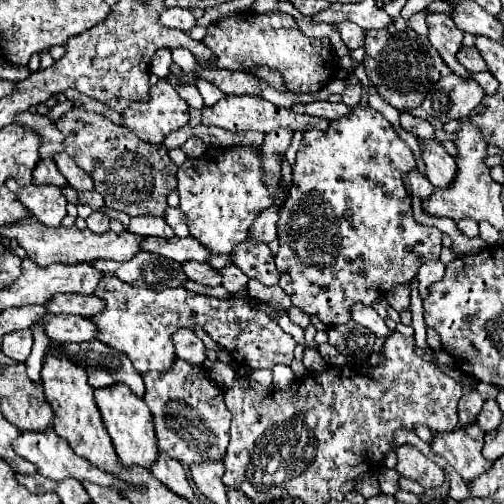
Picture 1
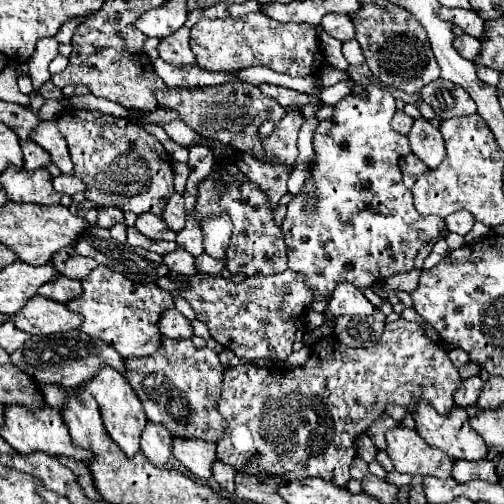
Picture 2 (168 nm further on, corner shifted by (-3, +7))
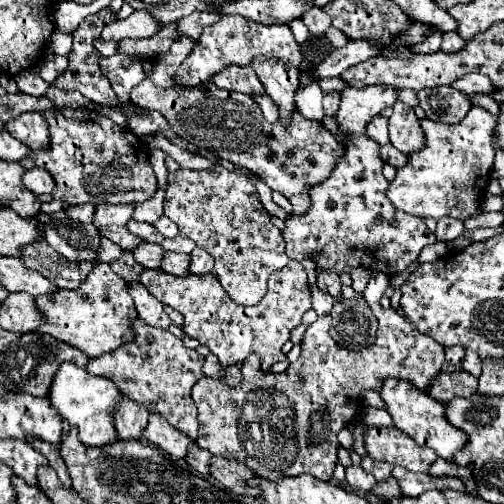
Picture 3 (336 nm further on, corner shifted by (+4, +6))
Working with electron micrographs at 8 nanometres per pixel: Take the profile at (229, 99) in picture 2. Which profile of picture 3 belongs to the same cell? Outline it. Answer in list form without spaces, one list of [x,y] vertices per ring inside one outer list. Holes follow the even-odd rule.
[[[145,79],[133,87],[131,103],[159,111],[179,137],[199,149],[207,149],[219,159],[251,169],[273,191],[283,193],[291,201],[293,213],[305,213],[309,209],[309,189],[329,177],[335,159],[345,151],[321,121],[309,121],[295,113],[289,127],[271,125],[263,121],[263,113],[253,97],[219,89],[211,81],[197,87],[161,89]]]

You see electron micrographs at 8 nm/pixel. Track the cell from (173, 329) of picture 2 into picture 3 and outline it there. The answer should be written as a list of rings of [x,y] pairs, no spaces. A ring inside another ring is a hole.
[[[131,283],[129,293],[131,293],[133,301],[135,301],[135,309],[137,309],[139,317],[147,325],[155,325],[159,329],[169,329],[171,327],[171,319],[163,311],[163,303],[159,299],[155,299],[141,283]]]

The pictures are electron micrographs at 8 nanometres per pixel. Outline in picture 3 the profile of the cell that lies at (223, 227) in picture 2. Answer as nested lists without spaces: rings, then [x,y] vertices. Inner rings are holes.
[[[193,249],[191,251],[191,267],[189,267],[189,273],[193,275],[205,275],[205,273],[211,273],[213,269],[213,257],[209,253],[205,253],[205,249]]]

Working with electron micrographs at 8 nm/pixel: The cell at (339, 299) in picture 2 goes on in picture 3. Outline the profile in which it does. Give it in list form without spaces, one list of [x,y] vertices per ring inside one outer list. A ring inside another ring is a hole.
[[[317,271],[319,273],[319,277],[317,277],[317,287],[321,289],[321,291],[325,291],[325,293],[329,293],[333,299],[343,299],[341,297],[341,279],[339,279],[339,275],[335,273],[335,271]]]

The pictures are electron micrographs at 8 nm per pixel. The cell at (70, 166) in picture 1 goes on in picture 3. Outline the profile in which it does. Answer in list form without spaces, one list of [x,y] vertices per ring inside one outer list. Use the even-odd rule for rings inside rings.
[[[21,113],[19,117],[7,121],[5,127],[15,139],[33,151],[49,147],[49,127],[41,113]]]

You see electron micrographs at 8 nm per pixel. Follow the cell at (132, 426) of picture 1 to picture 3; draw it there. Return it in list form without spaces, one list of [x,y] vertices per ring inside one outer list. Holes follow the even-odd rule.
[[[63,363],[55,375],[55,381],[49,391],[51,405],[59,411],[63,419],[71,425],[79,427],[79,439],[85,445],[103,447],[117,441],[117,429],[113,429],[113,409],[117,409],[117,401],[121,401],[121,391],[113,385],[113,381],[105,377],[95,377],[87,369]]]

